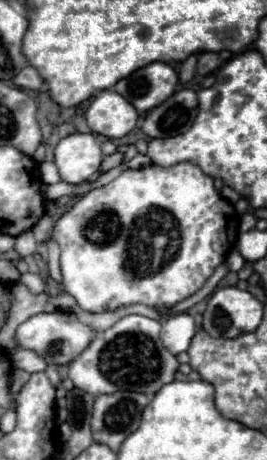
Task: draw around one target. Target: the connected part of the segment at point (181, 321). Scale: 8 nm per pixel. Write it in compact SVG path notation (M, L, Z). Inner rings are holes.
M172 314L162 322L162 332L160 338L164 346L176 356L180 352L186 352L192 338L196 334L194 318L188 314Z

